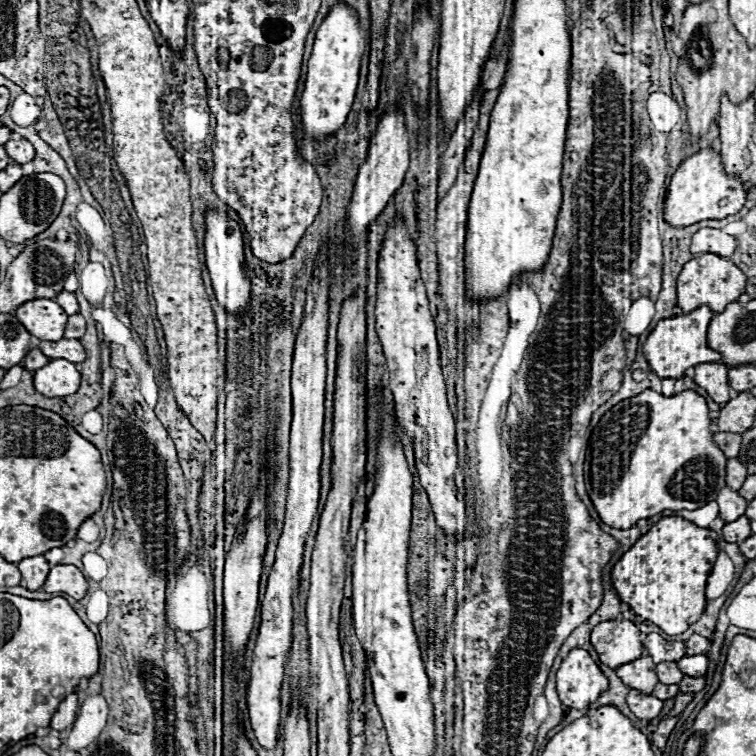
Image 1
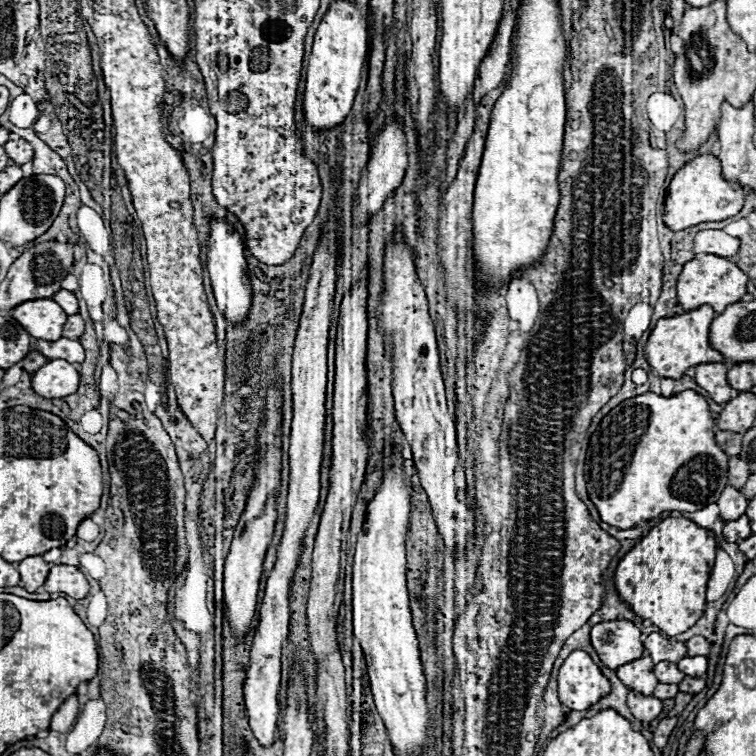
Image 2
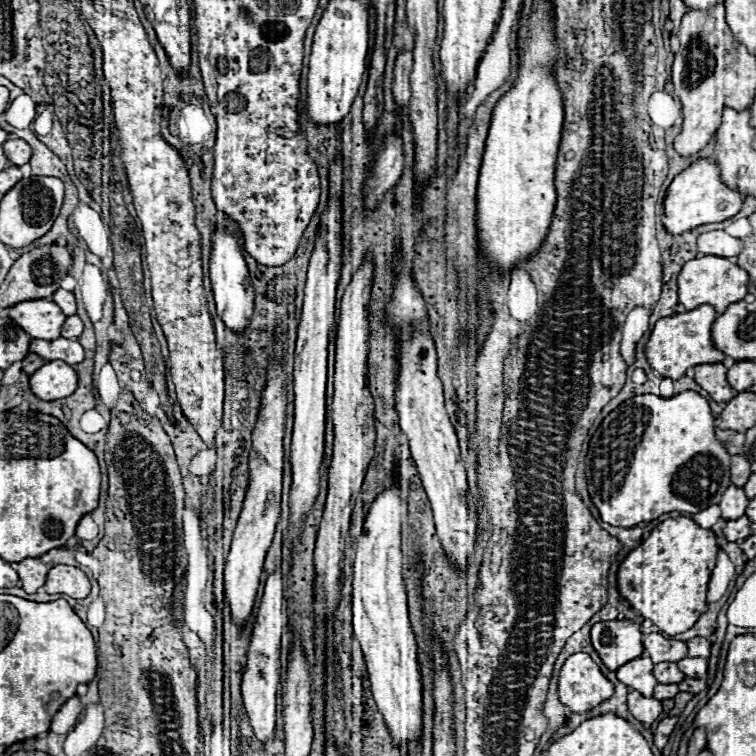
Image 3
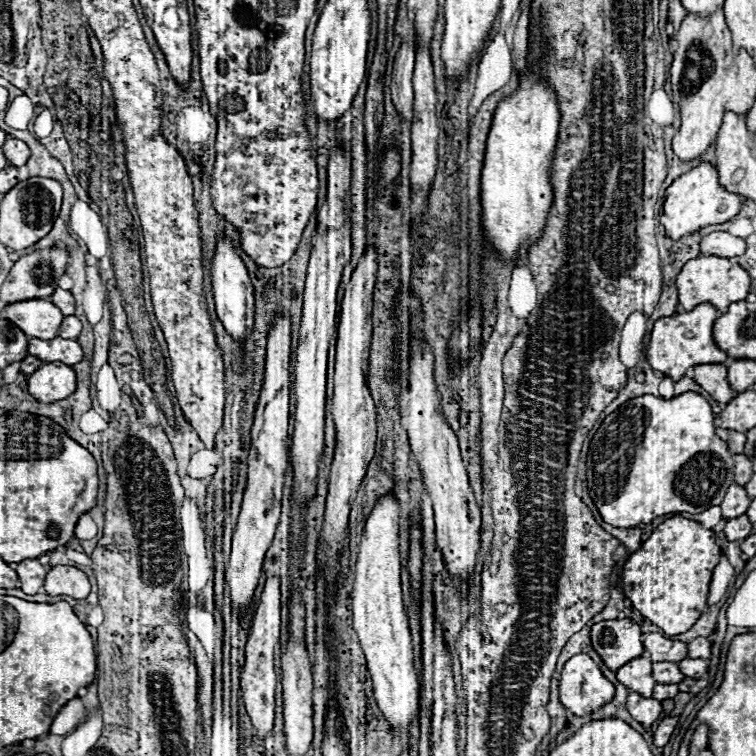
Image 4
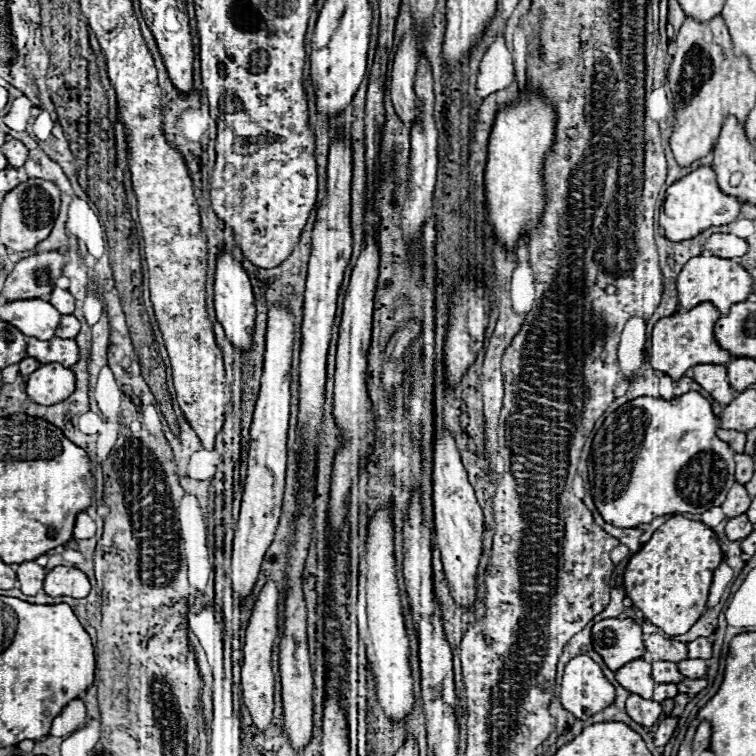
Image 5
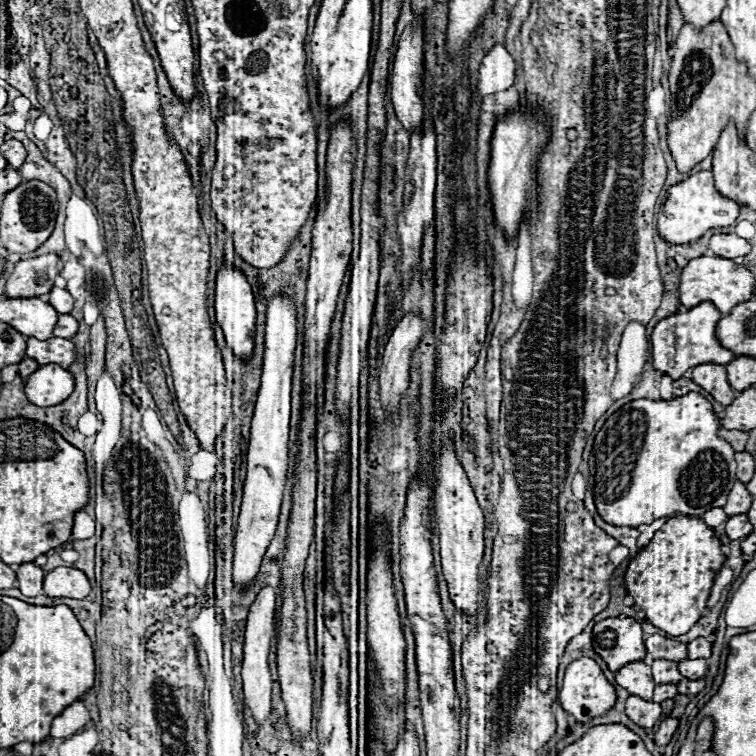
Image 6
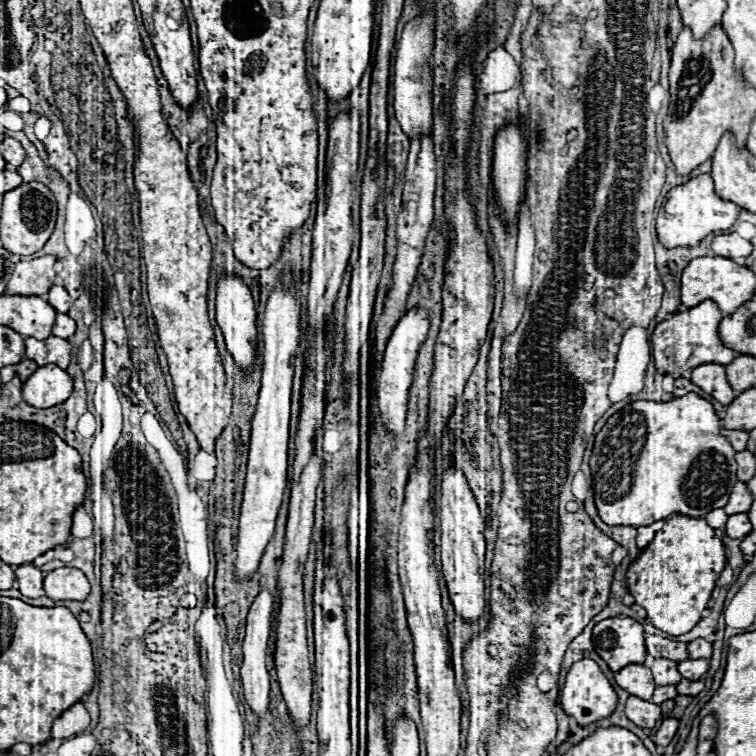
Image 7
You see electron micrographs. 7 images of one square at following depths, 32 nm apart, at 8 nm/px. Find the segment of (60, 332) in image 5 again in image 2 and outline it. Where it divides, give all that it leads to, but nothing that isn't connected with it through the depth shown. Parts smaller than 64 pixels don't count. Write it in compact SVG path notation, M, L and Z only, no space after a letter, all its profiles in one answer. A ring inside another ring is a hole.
M80 314L68 316L68 320L64 324L64 336L72 336L76 340L82 334L84 334L84 320L82 320L82 316Z

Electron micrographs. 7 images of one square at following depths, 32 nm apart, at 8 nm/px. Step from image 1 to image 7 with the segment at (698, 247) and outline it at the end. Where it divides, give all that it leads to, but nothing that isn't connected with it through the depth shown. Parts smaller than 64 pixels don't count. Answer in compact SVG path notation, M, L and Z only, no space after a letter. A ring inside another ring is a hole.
M736 232L720 234L720 236L714 236L714 240L712 240L712 252L716 256L724 256L724 258L744 258L744 256L750 256L752 244L744 238L740 238Z

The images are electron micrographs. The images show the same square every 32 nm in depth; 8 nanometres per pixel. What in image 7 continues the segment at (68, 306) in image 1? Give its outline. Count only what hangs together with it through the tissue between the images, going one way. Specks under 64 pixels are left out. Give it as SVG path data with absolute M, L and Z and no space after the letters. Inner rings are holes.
M52 286L50 288L48 302L50 302L50 306L56 308L56 312L64 312L66 314L70 310L70 294L60 286Z

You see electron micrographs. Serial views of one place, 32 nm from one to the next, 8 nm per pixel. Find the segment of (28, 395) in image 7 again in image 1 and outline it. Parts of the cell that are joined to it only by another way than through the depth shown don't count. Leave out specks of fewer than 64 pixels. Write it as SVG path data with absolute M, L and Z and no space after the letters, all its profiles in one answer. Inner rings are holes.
M56 358L34 372L34 386L44 396L70 396L80 388L80 372L72 362Z

